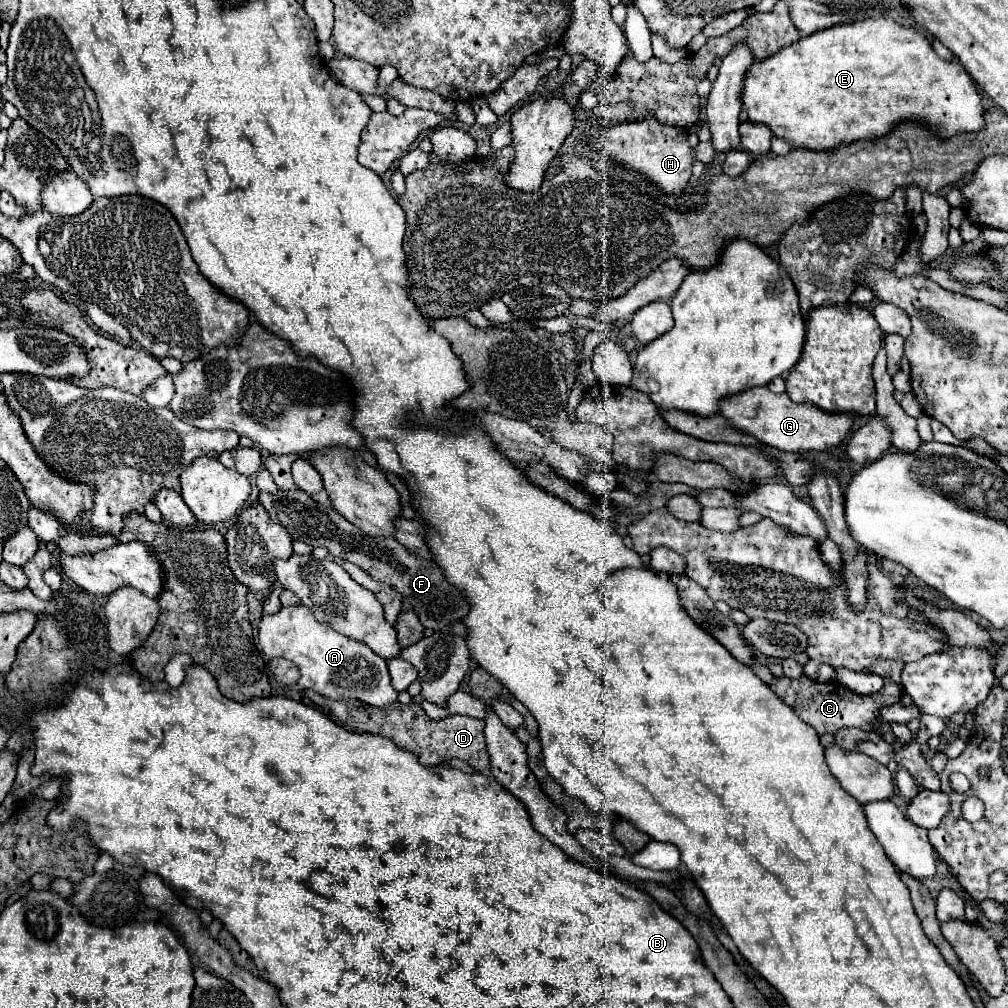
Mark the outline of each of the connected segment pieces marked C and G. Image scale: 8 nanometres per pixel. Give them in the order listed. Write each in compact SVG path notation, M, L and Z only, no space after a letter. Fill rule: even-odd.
M802 675L800 679L774 679L772 681L772 691L788 705L796 711L796 715L804 721L810 723L818 735L824 733L836 733L842 727L858 727L858 729L872 729L872 721L878 717L878 709L884 705L894 705L900 703L902 697L902 687L892 683L890 679L886 679L884 689L878 691L876 695L856 695L852 693L848 687L838 685L838 683L814 683L812 679L808 679L806 675Z
M754 387L744 393L732 395L724 399L720 415L730 419L738 429L748 435L754 435L760 443L776 447L780 451L828 451L838 447L852 425L860 419L856 413L826 413L816 405L810 403L794 403L786 393L772 393L768 387Z

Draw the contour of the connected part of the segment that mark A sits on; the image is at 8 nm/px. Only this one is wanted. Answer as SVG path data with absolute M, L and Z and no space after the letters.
M304 605L280 609L276 615L264 615L260 621L260 645L268 657L282 657L300 669L298 685L312 689L328 699L360 701L372 707L386 707L396 701L398 693L390 685L386 661L376 655L366 643L354 641L328 625L314 619Z

